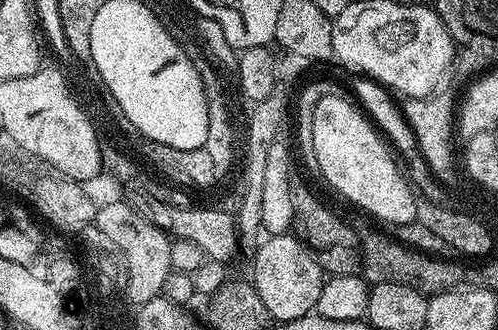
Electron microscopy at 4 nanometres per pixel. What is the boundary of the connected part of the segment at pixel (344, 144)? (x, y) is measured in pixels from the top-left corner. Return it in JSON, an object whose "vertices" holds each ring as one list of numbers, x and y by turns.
{"vertices":[[329,97,321,102,321,106,317,106,317,154,321,166,325,166,327,177,333,178,334,184,341,186,344,194,349,194,349,199,357,201,366,215,374,214,379,221,389,222,390,227,417,221,418,195,406,181,402,167,395,161,390,147,383,141,373,122,352,101,341,102]]}

